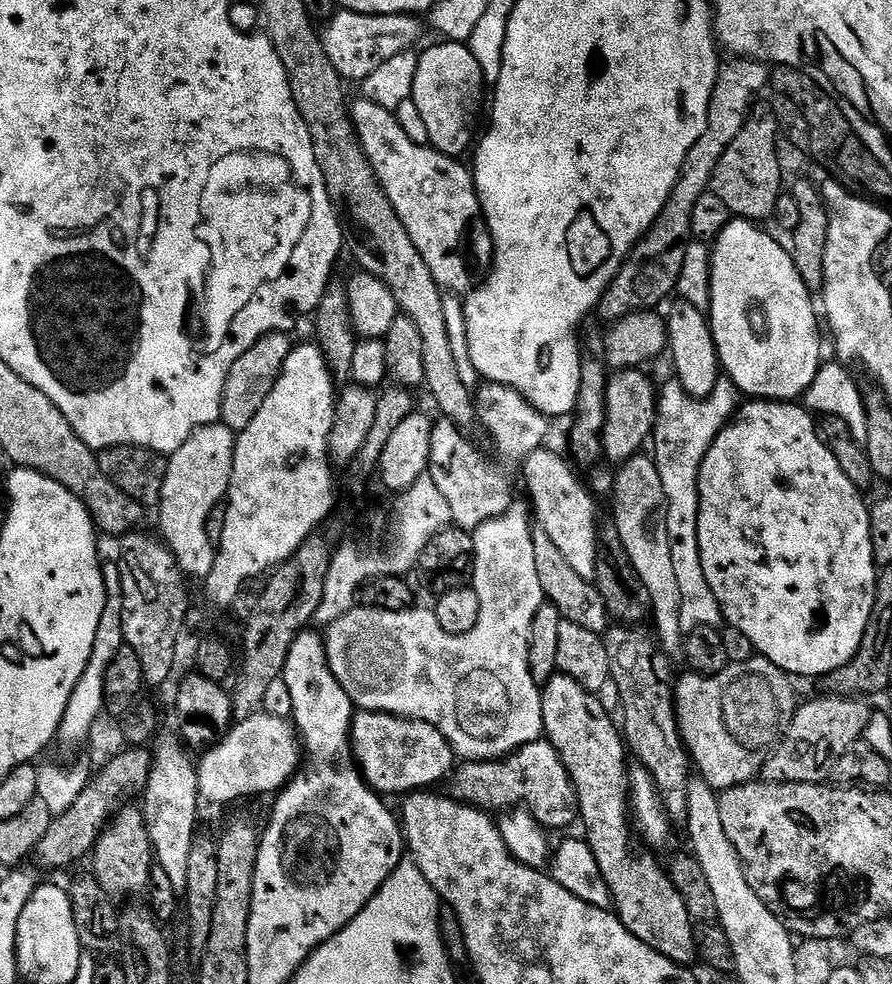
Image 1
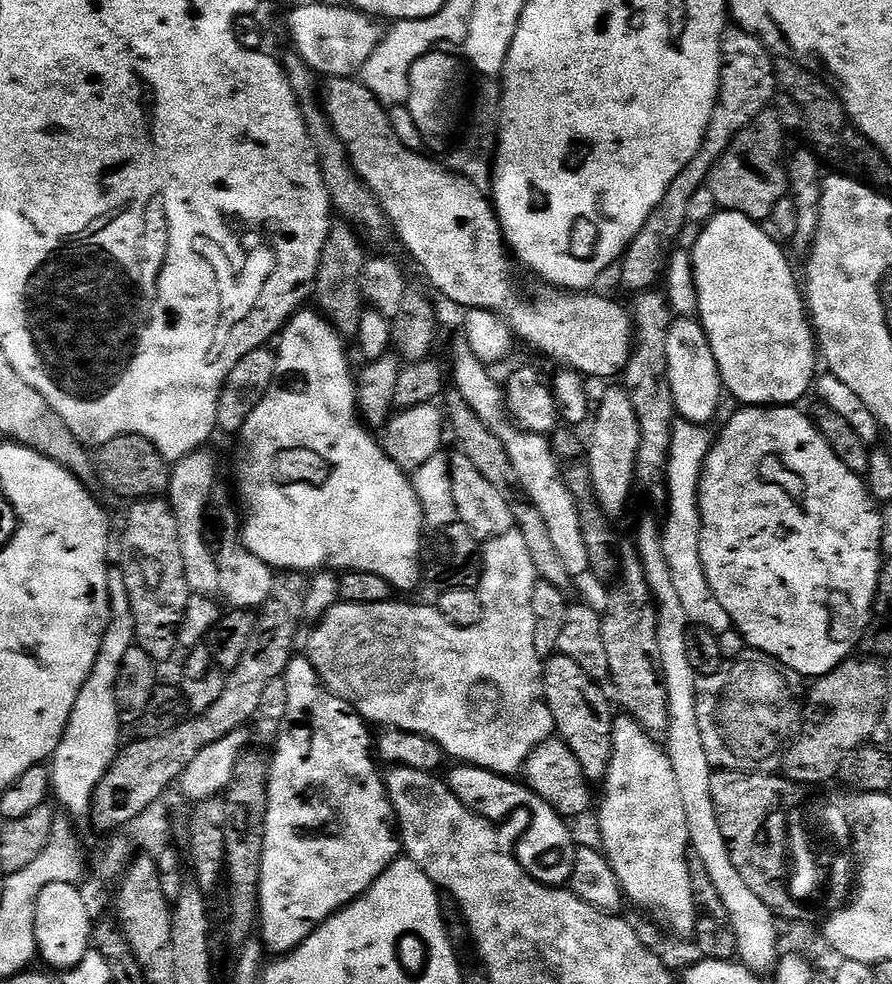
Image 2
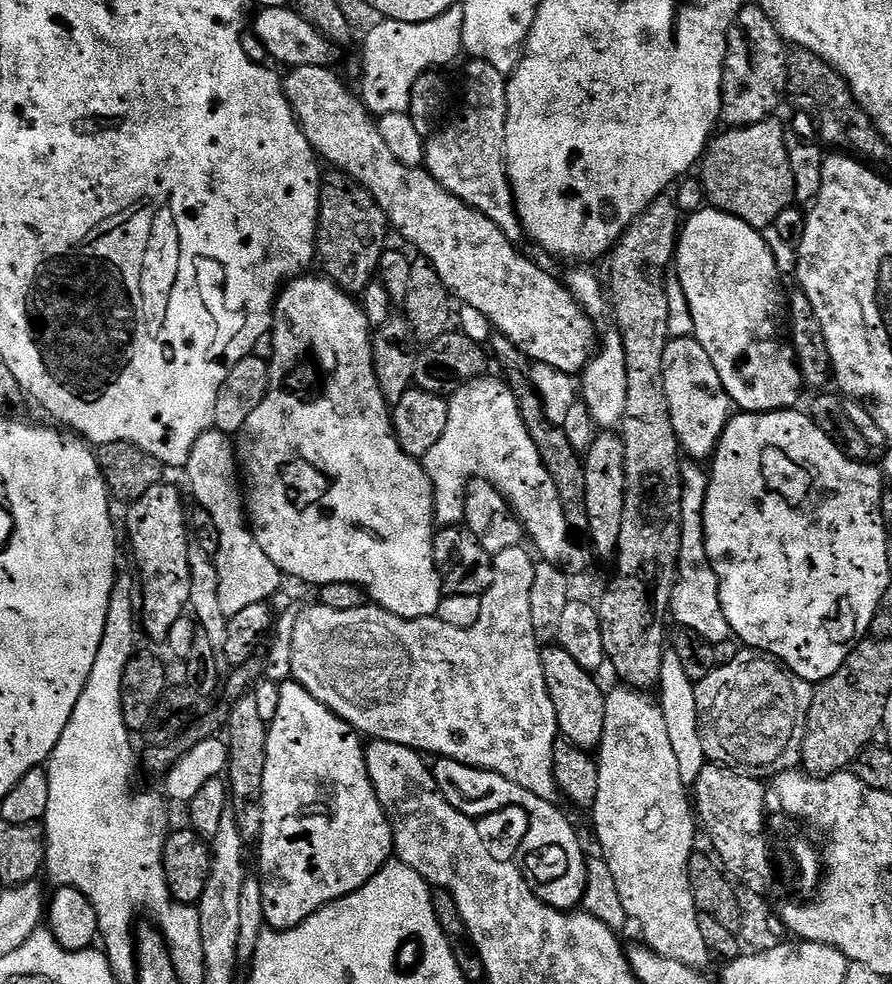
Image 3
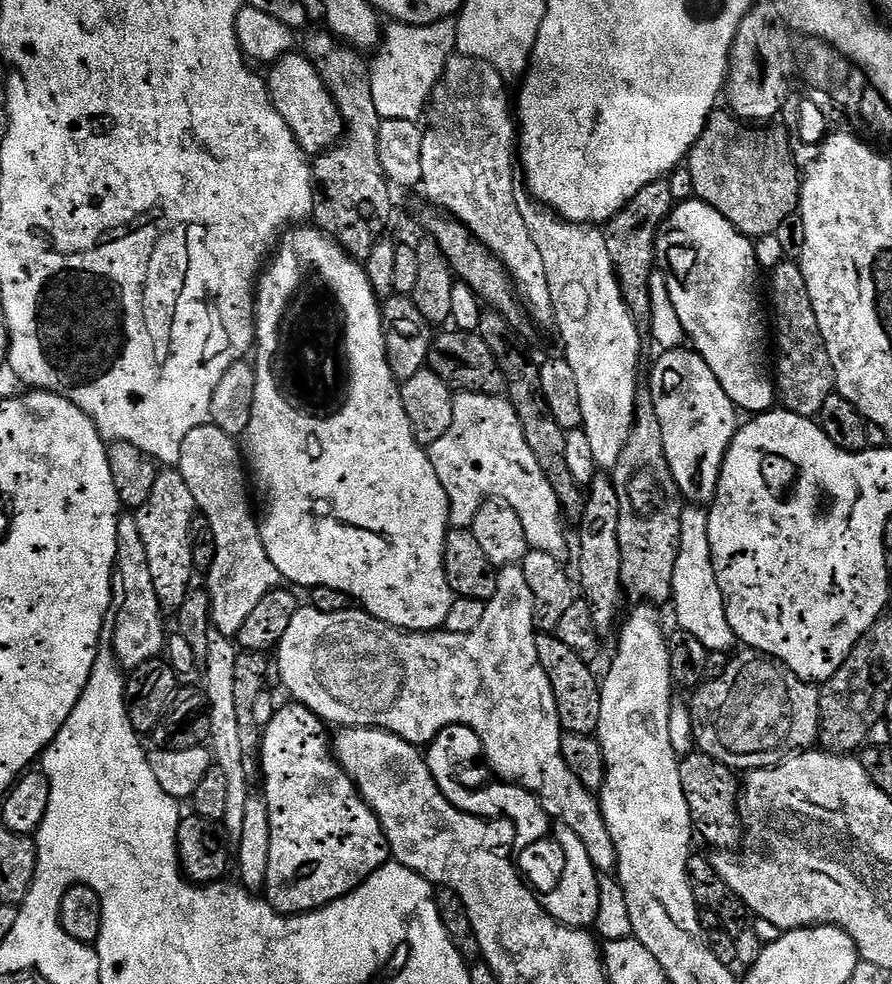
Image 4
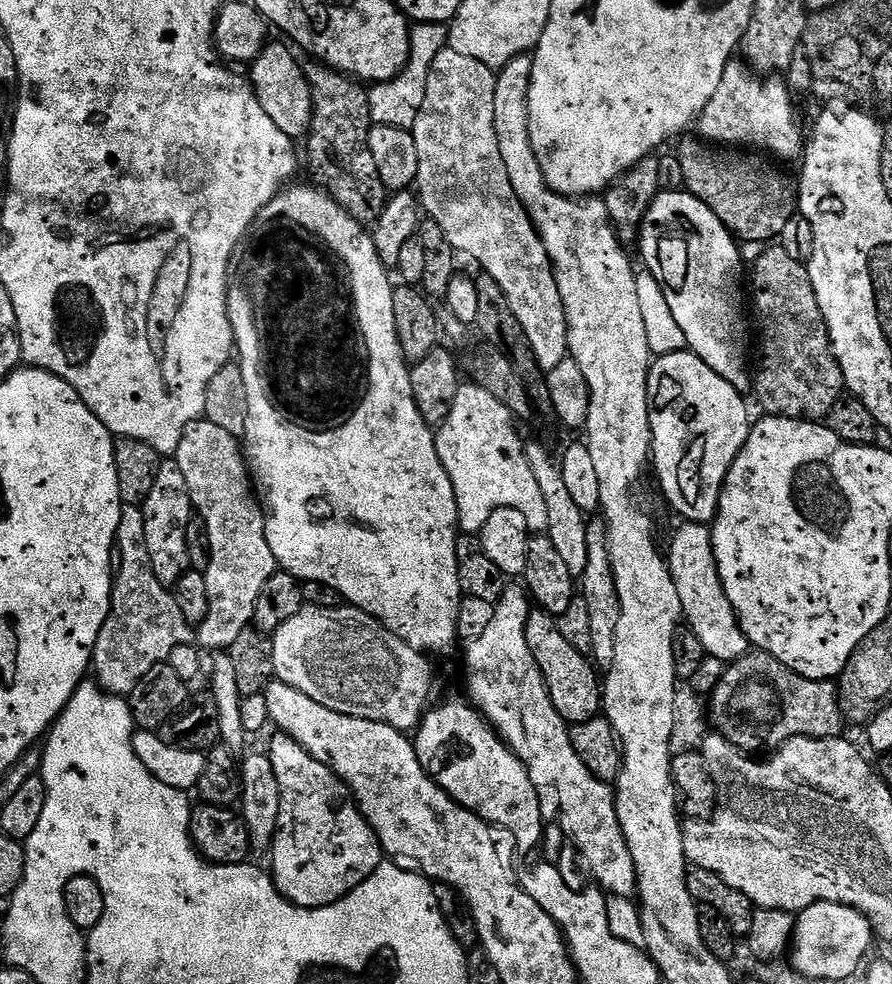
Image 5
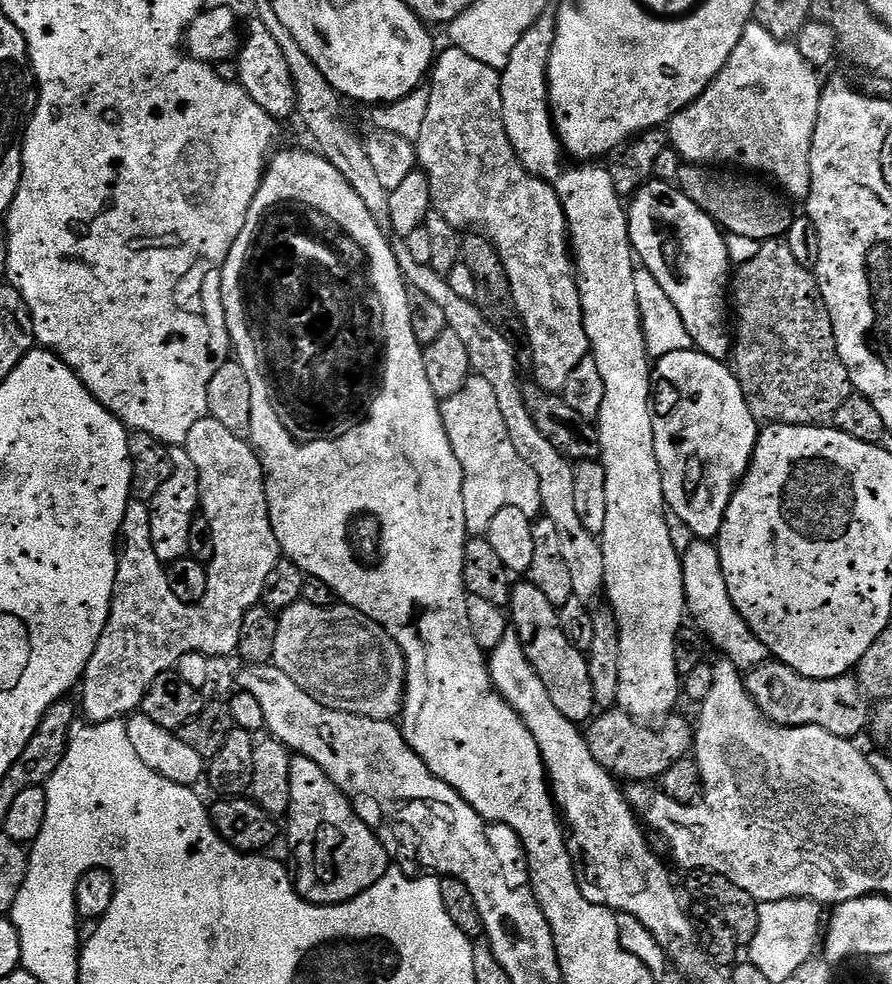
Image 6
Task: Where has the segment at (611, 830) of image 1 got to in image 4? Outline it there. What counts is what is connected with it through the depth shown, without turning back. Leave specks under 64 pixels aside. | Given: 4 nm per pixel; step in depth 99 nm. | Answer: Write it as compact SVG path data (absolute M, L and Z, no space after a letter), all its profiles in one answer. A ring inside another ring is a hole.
M555 634L537 635L536 645L538 646L538 662L542 662L542 670L546 670L550 678L550 686L554 690L561 729L574 734L593 735L598 726L598 718L602 714L601 681L592 673L593 665L583 661L566 642L560 641Z

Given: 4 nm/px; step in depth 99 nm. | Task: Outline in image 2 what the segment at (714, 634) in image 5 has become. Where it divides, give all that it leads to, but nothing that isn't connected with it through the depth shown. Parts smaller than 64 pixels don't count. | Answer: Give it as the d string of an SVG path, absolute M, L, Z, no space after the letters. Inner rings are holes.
M677 419L672 425L672 441L668 455L668 470L671 476L666 484L666 496L667 499L672 499L672 505L668 508L668 525L665 523L662 528L662 539L666 550L666 562L674 574L674 586L678 586L678 594L682 597L682 606L686 610L689 625L709 628L719 634L732 628L732 620L726 614L726 610L722 610L722 602L714 598L714 590L710 590L710 582L706 578L700 553L700 475L708 457L708 450L714 443L713 433L710 434L708 431L705 425L691 424L689 420Z

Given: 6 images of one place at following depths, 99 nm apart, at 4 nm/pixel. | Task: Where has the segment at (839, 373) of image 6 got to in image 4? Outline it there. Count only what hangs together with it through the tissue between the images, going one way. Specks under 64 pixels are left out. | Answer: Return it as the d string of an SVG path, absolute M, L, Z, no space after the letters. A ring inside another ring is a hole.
M784 262L772 272L772 312L776 315L776 368L774 364L774 383L778 400L787 411L807 416L819 417L822 402L836 392L836 375L830 362L830 354L826 350L826 342L822 338L822 330L818 330L818 314L814 314L814 302L810 302L810 290L806 290L806 278L802 278L799 263Z

